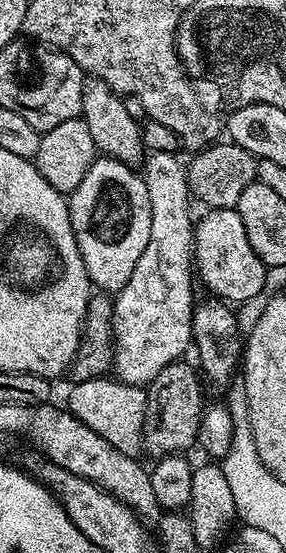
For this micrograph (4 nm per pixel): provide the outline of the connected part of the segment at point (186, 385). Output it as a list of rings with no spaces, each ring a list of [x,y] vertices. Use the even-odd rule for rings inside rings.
[[[182,360],[180,362],[172,362],[171,364],[167,364],[167,368],[163,368],[163,372],[159,372],[159,376],[155,376],[155,380],[151,380],[147,387],[147,412],[145,413],[145,423],[143,424],[143,440],[145,441],[143,450],[147,455],[150,454],[150,459],[158,460],[160,458],[166,458],[169,454],[180,454],[182,452],[189,452],[189,449],[192,448],[193,445],[198,445],[199,435],[202,433],[203,427],[201,425],[201,416],[203,411],[200,410],[197,406],[197,398],[201,394],[203,394],[203,387],[201,387],[200,382],[197,380],[198,371],[188,366],[188,361]]]

